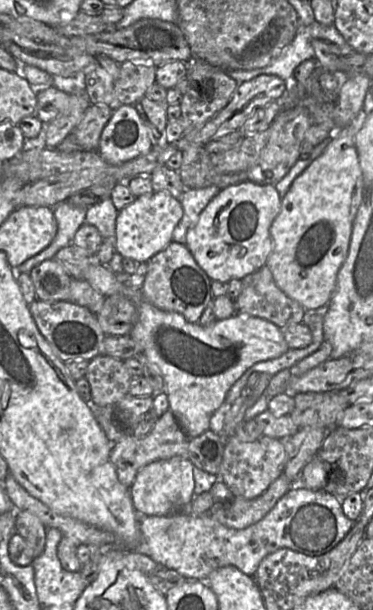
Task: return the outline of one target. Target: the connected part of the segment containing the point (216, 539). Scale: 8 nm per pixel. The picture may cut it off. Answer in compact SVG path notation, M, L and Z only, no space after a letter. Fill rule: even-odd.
M292 485L278 500L273 509L259 522L241 530L231 529L210 514L195 516L189 511L167 516L148 516L137 512L140 538L135 543L123 543L115 538L115 546L124 546L150 557L156 563L176 570L186 580L204 580L216 569L235 566L248 576L254 576L261 561L281 548L288 548L307 556L319 556L332 550L353 527L354 521L345 516L341 499L324 491L313 491L304 486Z

